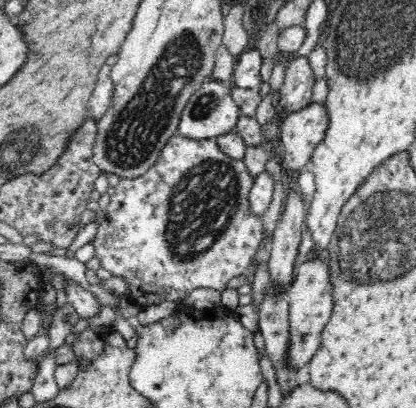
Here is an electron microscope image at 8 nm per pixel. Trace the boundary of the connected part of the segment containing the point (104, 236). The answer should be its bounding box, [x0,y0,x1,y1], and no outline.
[91,134,264,309]

